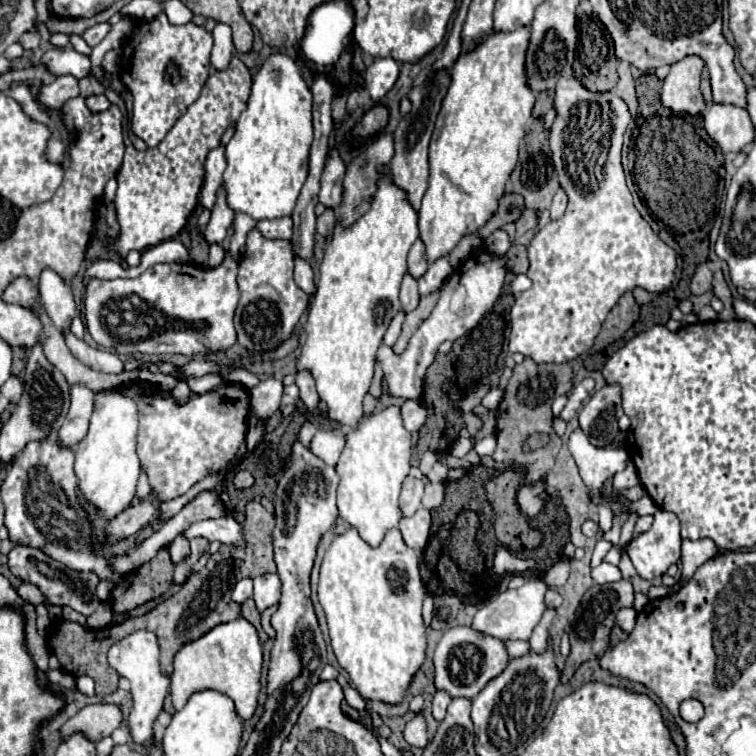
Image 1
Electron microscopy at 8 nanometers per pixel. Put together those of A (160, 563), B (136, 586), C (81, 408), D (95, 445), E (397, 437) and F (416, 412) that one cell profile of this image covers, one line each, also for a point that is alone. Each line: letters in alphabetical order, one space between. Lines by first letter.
A B
C
D
E
F

